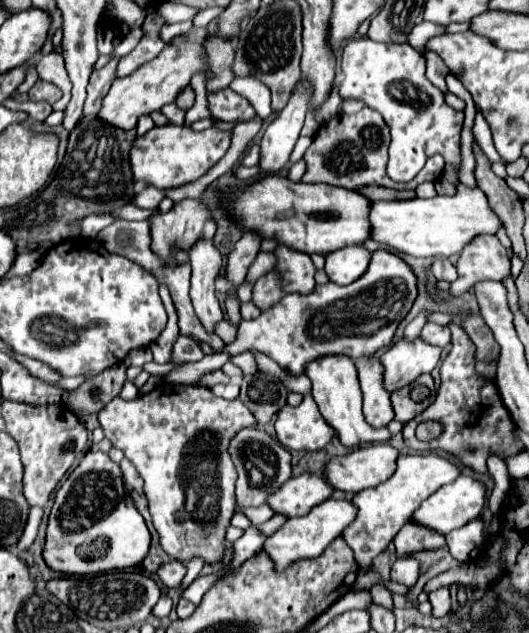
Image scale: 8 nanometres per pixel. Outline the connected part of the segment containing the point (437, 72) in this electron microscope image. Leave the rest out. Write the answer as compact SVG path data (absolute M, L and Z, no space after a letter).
M431 50L425 52L425 60L427 60L427 80L431 80L441 92L447 92L445 76L449 74L449 70L445 68L445 62L437 56L437 52Z

